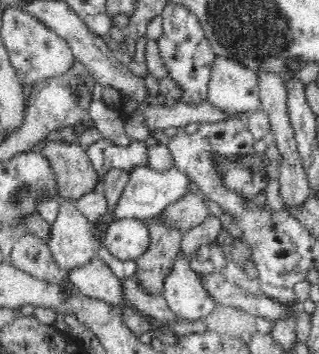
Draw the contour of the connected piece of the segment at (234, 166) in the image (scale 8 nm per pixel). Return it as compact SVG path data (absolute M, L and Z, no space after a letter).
M256 152L249 156L218 156L216 154L213 157L223 186L235 191L247 203L256 199L268 187L266 160L267 158L262 159Z

